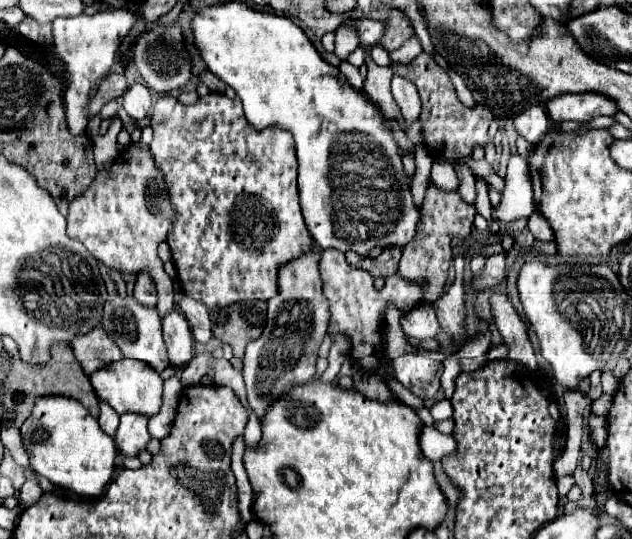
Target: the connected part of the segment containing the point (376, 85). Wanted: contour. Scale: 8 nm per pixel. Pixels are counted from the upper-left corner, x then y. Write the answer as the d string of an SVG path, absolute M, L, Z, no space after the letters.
M366 54L365 64L367 64L369 72L367 72L363 90L367 90L367 94L371 94L371 96L375 98L375 102L379 102L379 106L381 106L383 112L389 116L389 120L393 120L393 118L401 120L399 106L397 106L397 102L393 100L391 90L389 90L389 84L391 84L391 78L393 78L393 70L391 70L389 66L387 66L387 68L377 66L377 64L371 60L369 54Z

